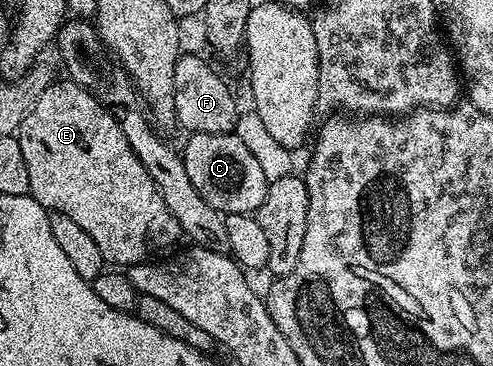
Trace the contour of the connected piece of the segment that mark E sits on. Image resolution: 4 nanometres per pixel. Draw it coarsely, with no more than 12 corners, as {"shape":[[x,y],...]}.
{"shape":[[53,82],[28,195],[127,269],[182,239],[115,114]]}

